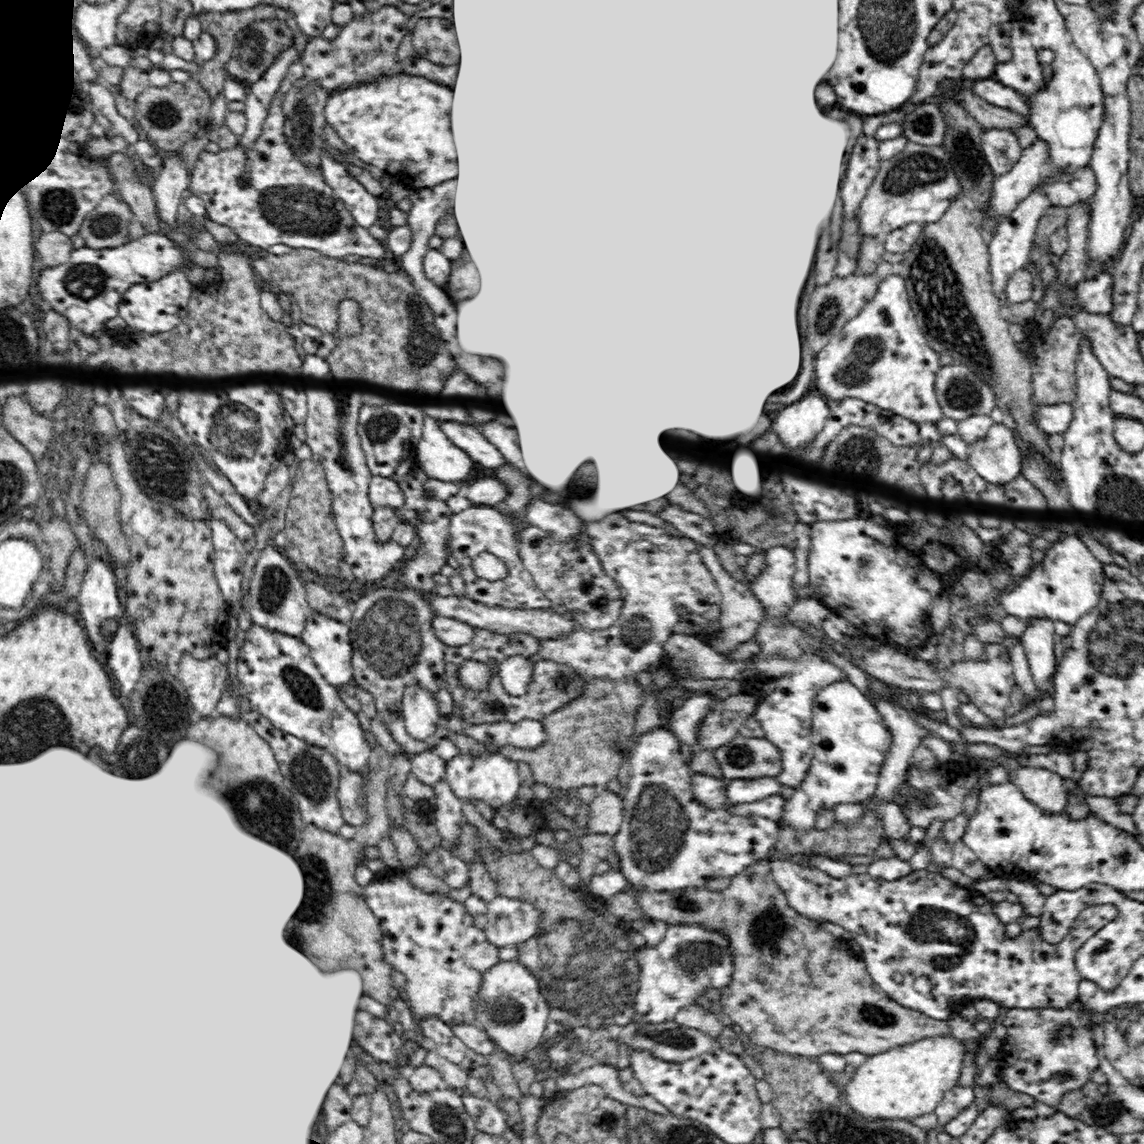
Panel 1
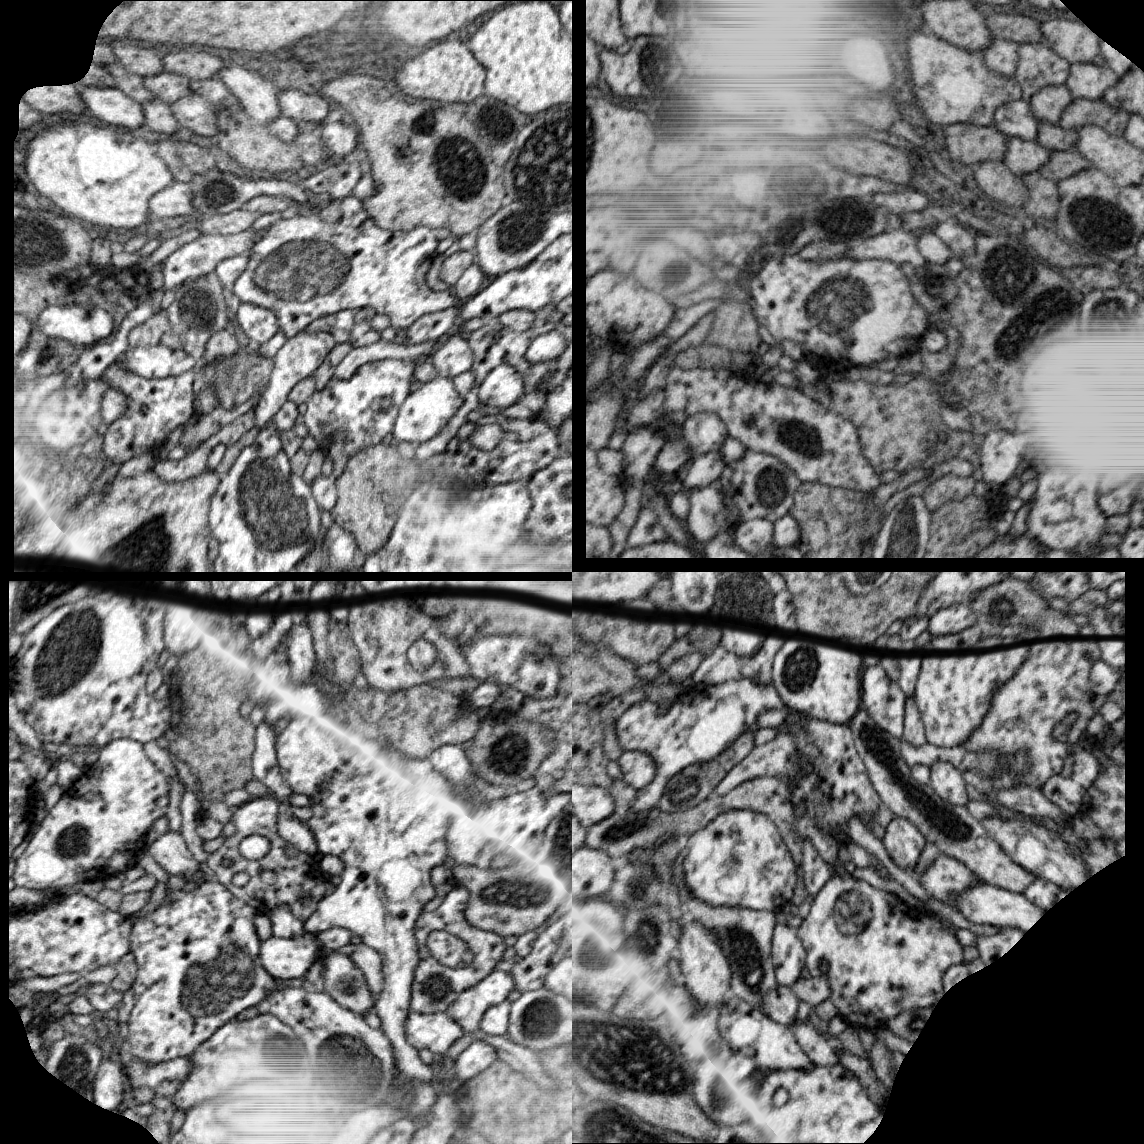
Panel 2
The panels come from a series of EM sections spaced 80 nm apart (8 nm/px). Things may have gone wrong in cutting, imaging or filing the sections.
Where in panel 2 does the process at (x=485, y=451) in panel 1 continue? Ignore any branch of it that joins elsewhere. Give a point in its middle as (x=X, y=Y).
(x=754, y=536)

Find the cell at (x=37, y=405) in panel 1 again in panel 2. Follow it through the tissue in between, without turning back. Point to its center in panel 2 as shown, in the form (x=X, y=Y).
(x=995, y=179)

